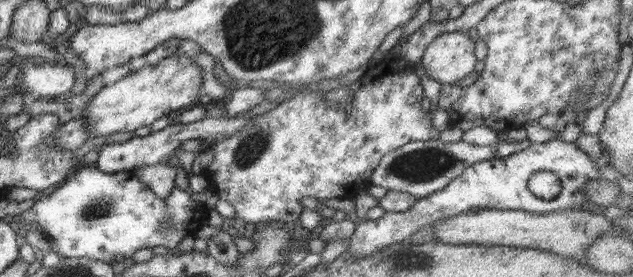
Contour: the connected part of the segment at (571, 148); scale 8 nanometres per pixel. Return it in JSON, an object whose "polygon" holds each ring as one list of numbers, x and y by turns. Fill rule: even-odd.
{"polygon":[[552,139,545,143,531,143,502,158,491,158,478,161,467,166,458,176,455,176,442,190,418,200,407,211,385,212,377,220,361,220,357,223,349,241,348,252,354,256,374,254,393,243,409,241,409,238,421,228,427,227,440,219,453,217,469,212,475,208,492,210,521,210,544,214,561,210,582,210,582,203,587,201,584,185,591,179,600,178,597,162,593,162,585,152,580,150,575,142,562,142],[540,171,555,173,560,179,561,193,555,199,537,197,529,189,528,181,531,174]]}

